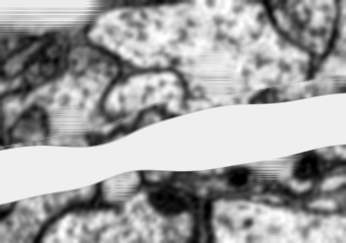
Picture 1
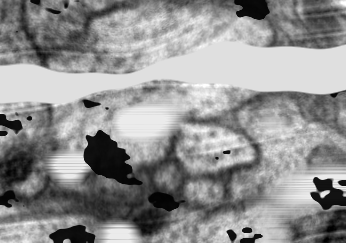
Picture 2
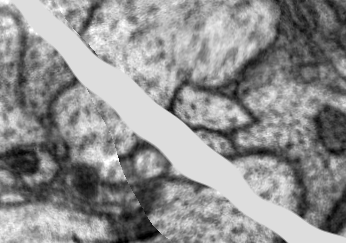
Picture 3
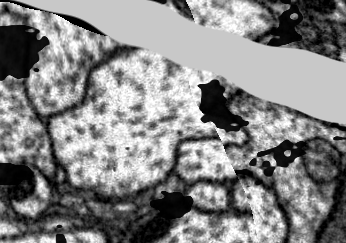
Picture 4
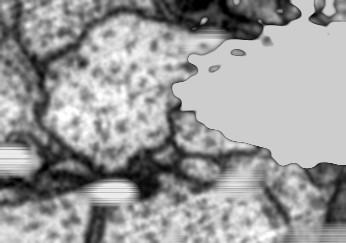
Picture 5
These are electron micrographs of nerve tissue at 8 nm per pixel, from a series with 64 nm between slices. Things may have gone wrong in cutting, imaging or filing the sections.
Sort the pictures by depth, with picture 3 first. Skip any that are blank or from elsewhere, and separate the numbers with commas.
3, 1, 4, 2, 5

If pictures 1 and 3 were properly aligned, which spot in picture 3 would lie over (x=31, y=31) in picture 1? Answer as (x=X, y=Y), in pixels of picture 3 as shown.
(x=327, y=33)

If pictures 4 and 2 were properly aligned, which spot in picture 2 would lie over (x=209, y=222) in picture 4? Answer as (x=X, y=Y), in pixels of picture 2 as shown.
(x=208, y=218)

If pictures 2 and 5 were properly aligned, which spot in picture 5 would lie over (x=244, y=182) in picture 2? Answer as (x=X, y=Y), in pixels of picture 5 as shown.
(x=244, y=165)

